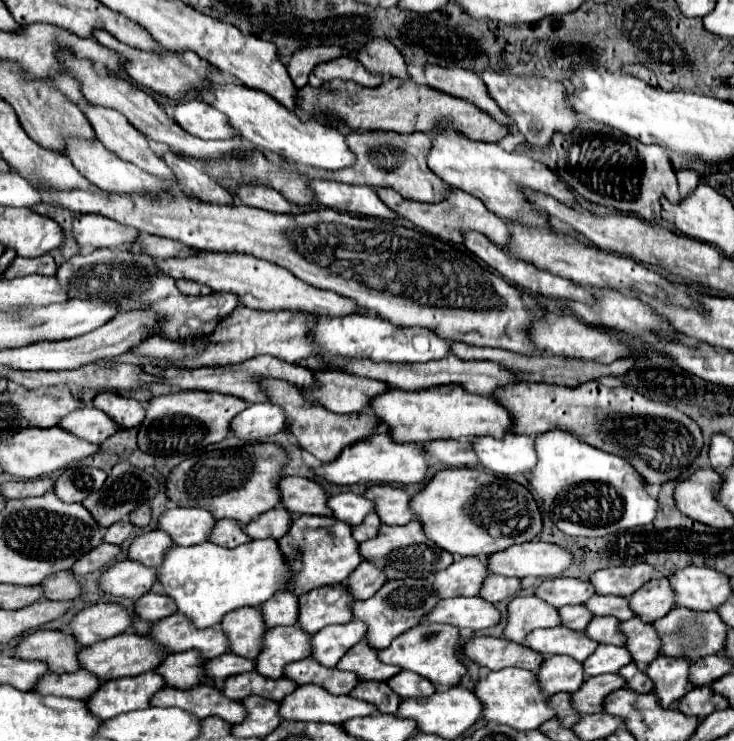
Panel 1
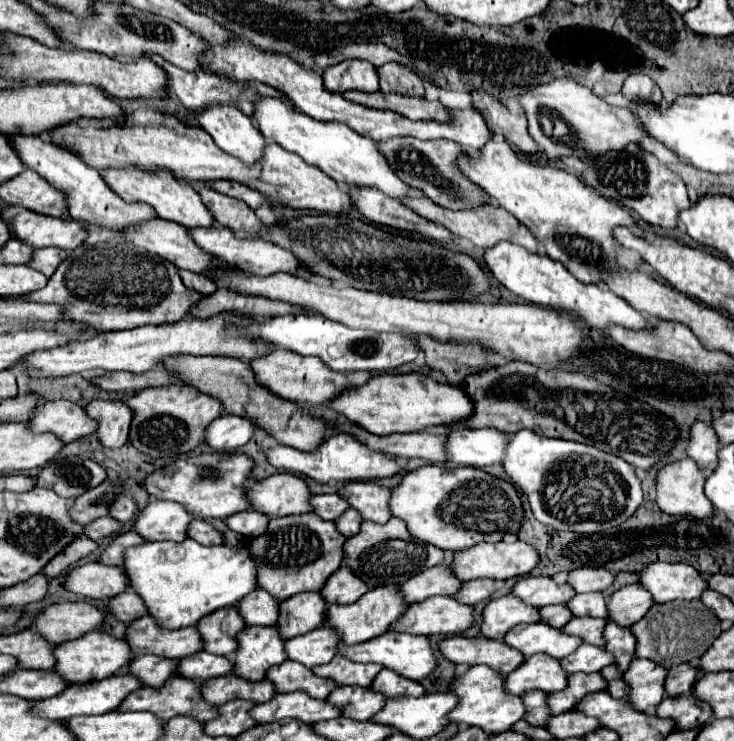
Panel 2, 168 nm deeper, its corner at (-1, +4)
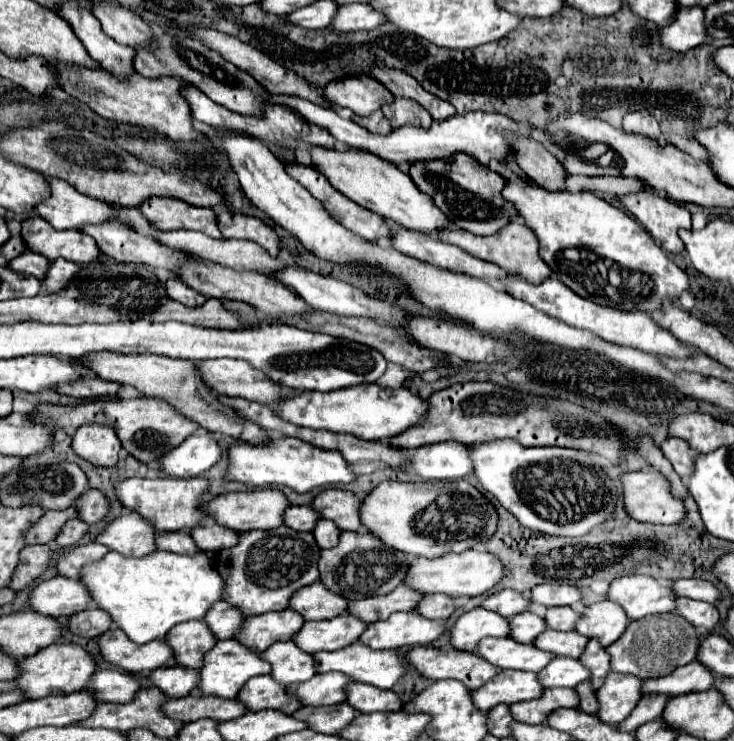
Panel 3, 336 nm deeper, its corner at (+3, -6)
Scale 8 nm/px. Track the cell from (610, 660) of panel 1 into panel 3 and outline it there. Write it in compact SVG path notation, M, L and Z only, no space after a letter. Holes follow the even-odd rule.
M557 656L549 666L545 666L545 670L541 670L539 682L543 688L555 688L555 686L575 688L589 676L591 676L589 668L583 666L579 658Z

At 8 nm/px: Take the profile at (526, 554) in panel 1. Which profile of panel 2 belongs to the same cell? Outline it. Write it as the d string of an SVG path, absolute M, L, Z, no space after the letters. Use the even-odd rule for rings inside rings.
M513 540L513 542L497 542L497 544L475 544L473 548L463 548L453 552L453 560L449 562L449 568L453 568L453 576L465 580L473 578L491 578L491 580L507 580L515 576L523 576L535 568L539 562L539 554L535 548L531 548L525 542Z

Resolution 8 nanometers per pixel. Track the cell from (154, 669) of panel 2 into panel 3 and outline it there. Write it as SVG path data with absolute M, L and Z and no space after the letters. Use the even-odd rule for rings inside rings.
M99 670L91 678L91 686L87 686L87 690L93 690L99 702L131 702L141 690L141 684L129 672Z

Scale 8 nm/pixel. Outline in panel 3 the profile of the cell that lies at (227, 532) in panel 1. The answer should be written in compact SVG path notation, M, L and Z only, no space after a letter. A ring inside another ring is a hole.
M161 532L157 536L157 546L161 546L161 550L167 550L167 552L189 554L189 556L201 552L201 548L195 544L189 532Z

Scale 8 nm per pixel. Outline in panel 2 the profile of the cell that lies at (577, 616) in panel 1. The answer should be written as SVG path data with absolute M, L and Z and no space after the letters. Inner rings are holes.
M559 604L559 606L545 606L545 608L539 608L541 612L541 622L545 624L553 624L553 628L561 628L567 624L567 620L573 616L569 612L567 606Z

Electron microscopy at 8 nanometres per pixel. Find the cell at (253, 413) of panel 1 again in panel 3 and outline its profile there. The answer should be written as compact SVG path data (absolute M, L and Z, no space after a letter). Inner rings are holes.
M189 436L177 450L161 458L159 466L177 478L193 478L207 472L221 460L221 446L211 436Z

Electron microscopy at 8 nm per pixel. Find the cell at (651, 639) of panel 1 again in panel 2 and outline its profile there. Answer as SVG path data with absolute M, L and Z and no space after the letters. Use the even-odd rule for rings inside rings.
M607 622L603 648L613 652L617 670L625 672L629 668L629 662L635 658L635 636L629 628L621 628L615 622Z

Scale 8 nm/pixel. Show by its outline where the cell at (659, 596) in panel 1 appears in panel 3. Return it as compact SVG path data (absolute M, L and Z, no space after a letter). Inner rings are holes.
M603 600L585 608L581 622L577 622L577 632L587 638L599 638L603 646L611 646L621 638L627 626L629 618L625 610L617 602Z

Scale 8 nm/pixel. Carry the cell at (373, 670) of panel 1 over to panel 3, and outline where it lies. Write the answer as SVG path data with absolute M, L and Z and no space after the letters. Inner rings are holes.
M341 672L315 674L311 680L293 684L289 690L301 698L303 706L329 706L347 700L345 686L351 682L349 676Z

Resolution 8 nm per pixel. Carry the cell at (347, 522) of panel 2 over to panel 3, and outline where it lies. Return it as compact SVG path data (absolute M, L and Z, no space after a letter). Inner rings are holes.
M321 518L321 522L317 522L313 534L315 534L317 544L319 544L321 548L335 548L335 546L339 544L341 530L339 530L339 526L335 526L333 520Z

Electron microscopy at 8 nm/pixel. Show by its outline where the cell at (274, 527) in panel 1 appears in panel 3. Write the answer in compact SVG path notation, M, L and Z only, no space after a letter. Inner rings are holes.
M209 522L205 526L193 528L191 536L197 542L197 546L201 546L203 552L231 548L231 546L235 546L239 542L239 532L233 532L233 530L225 528L225 526L219 526L217 522Z

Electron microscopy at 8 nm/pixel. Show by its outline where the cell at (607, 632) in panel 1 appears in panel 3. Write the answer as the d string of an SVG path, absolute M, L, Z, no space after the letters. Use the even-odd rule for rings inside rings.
M545 630L541 638L537 638L537 648L549 650L557 656L573 656L579 658L587 646L589 638L581 636L579 632L559 632L559 630Z

